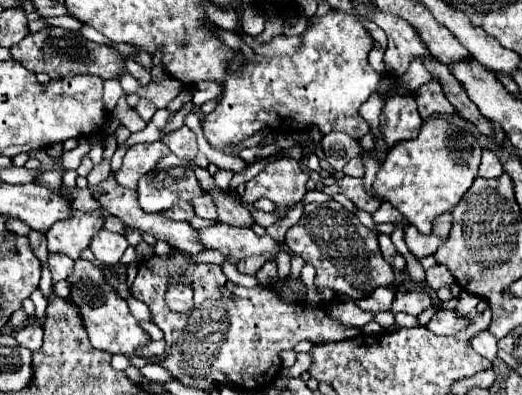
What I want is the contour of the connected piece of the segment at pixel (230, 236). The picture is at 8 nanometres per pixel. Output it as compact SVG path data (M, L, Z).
M217 221L211 227L203 227L197 233L199 233L199 243L205 249L215 249L223 255L231 255L237 259L247 259L259 253L281 251L281 243L273 241L269 235L257 237L253 229L239 229L221 221Z

